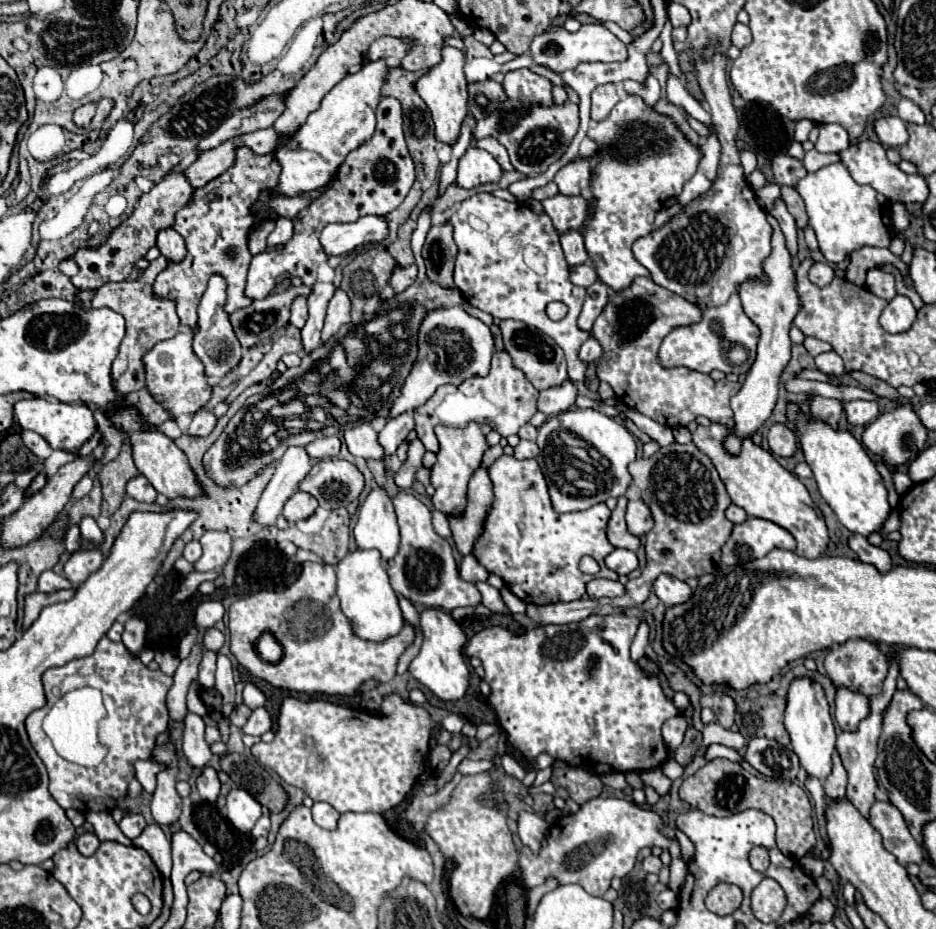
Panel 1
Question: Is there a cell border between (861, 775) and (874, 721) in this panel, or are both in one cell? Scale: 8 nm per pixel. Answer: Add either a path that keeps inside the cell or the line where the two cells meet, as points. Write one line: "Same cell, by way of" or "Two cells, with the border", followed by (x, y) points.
Same cell, by way of (868, 749)

